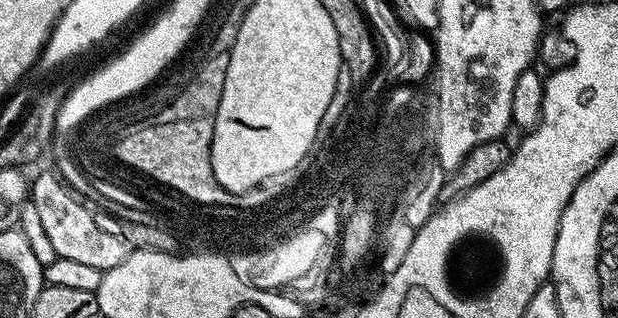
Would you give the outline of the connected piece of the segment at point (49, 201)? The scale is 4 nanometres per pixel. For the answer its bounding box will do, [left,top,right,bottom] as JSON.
[29,169,130,273]

